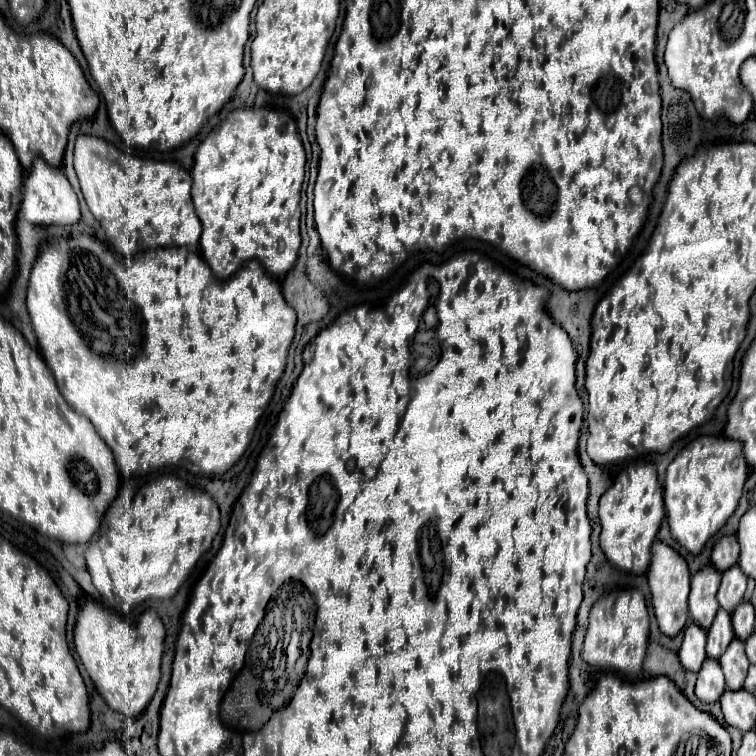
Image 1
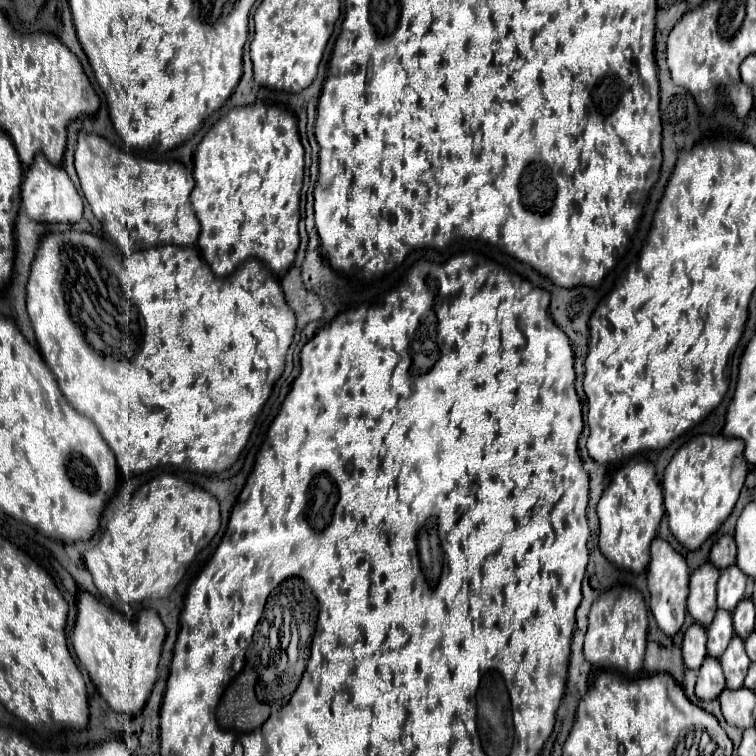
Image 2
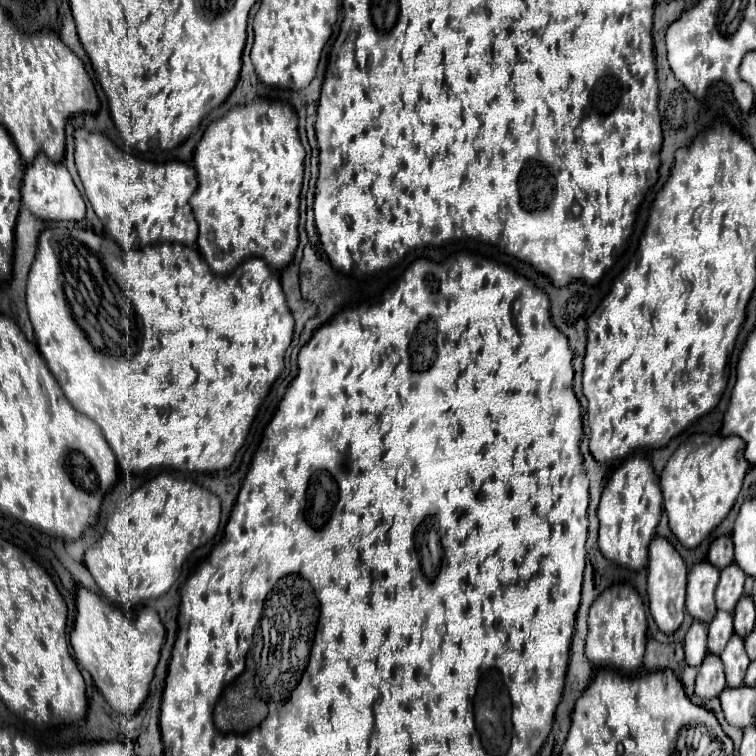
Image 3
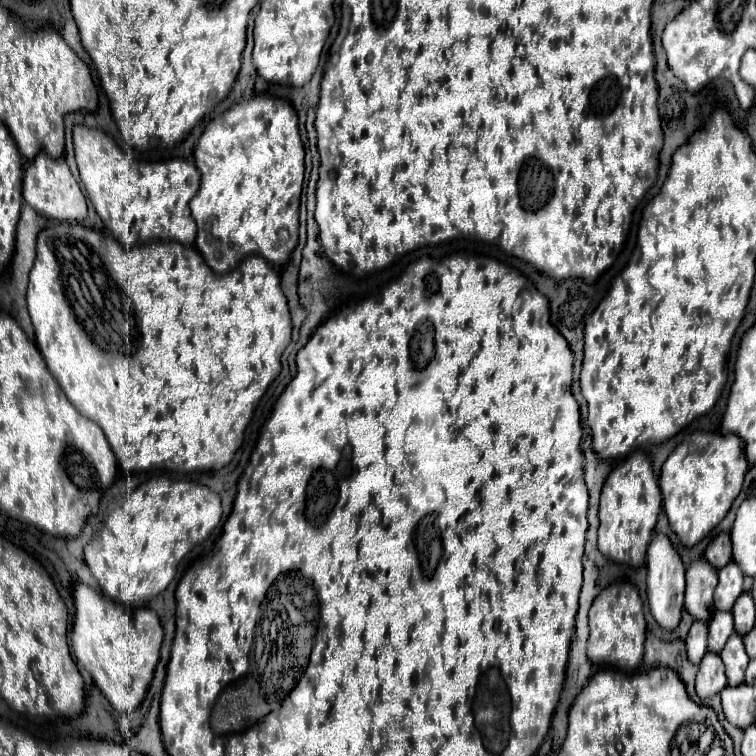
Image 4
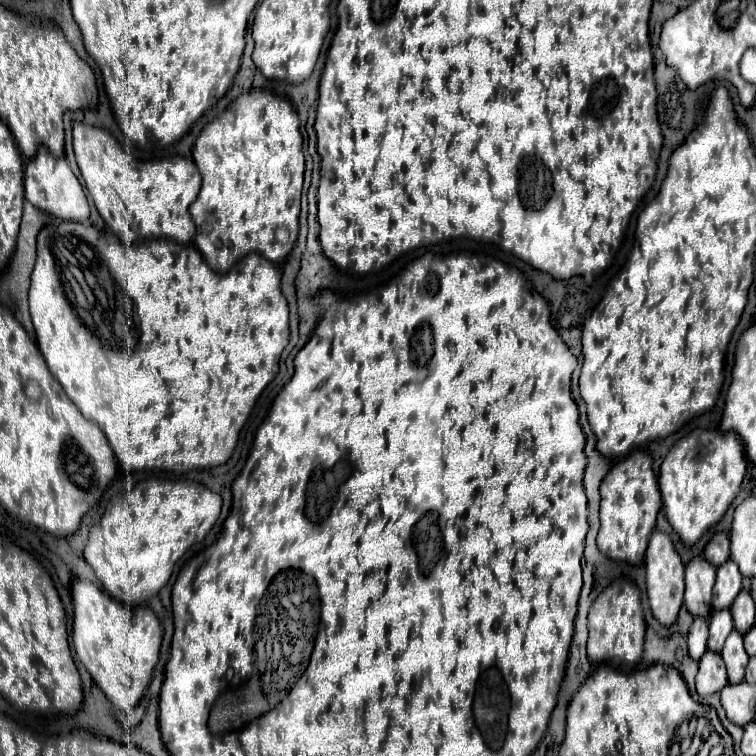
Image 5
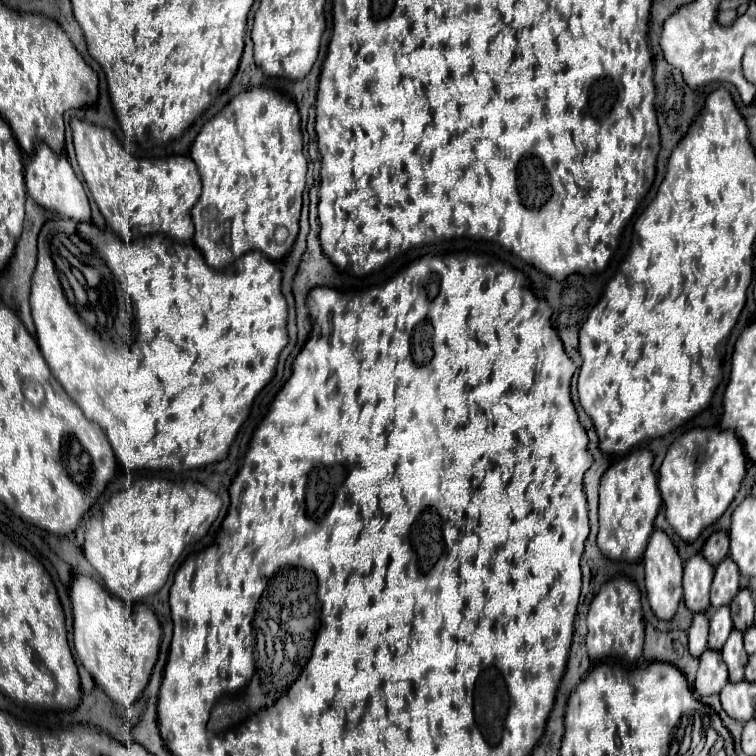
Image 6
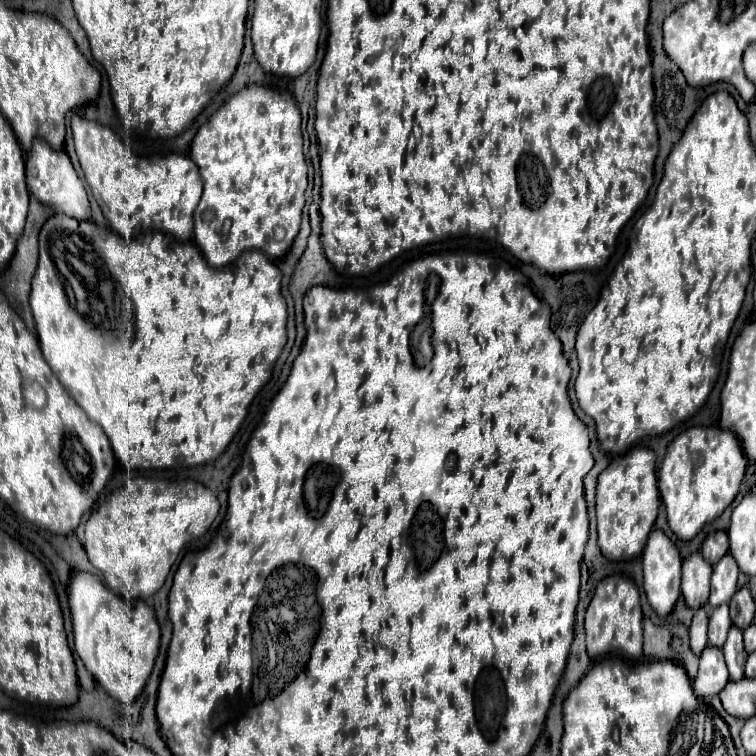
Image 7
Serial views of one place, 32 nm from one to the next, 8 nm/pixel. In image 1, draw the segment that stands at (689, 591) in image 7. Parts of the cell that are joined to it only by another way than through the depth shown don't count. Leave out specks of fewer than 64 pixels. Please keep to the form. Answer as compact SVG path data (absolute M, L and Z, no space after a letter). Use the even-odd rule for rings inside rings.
M708 564L702 570L698 570L690 582L690 598L688 598L690 616L704 630L710 628L710 624L716 616L716 610L718 610L716 590L720 584L720 576L722 574L716 572L716 568L712 568Z

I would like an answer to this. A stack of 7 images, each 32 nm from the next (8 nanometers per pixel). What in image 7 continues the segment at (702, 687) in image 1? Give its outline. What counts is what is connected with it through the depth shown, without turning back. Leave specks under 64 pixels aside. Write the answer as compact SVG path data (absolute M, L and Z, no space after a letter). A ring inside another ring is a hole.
M706 646L700 654L700 668L694 678L694 692L698 698L720 694L728 682L728 668L720 648Z

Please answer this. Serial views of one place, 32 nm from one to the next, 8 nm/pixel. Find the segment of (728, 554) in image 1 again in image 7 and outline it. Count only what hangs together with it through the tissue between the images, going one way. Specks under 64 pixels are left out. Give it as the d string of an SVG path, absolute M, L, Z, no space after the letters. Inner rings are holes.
M716 530L708 534L702 542L702 556L710 562L716 564L724 554L728 552L728 534L724 530Z

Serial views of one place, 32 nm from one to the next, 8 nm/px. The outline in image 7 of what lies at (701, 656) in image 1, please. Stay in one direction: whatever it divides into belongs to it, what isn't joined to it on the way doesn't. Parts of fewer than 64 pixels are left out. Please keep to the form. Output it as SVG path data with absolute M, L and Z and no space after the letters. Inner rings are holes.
M702 604L700 608L696 608L690 624L690 646L696 654L700 654L708 644L706 632L708 632L708 608L706 604Z

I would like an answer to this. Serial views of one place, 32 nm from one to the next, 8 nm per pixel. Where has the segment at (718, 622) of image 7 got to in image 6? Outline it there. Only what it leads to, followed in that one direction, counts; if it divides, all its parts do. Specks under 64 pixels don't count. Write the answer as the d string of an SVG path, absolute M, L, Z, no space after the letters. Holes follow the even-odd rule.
M718 608L710 616L710 636L708 636L708 648L722 650L728 634L732 630L732 618L730 608Z

